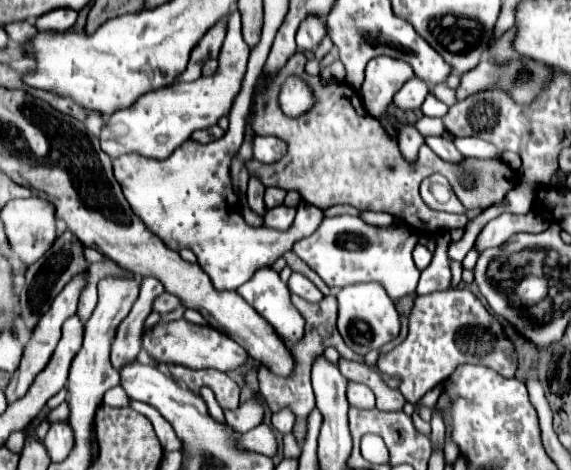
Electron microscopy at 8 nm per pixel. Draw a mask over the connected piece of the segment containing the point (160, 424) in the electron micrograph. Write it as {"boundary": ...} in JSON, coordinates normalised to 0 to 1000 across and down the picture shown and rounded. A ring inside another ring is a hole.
{"boundary":[[[231,853],[228,866],[263,891],[263,900],[270,904],[270,917],[273,917],[287,960],[312,960],[312,955],[319,955],[319,943],[315,943],[315,934],[308,934],[308,921],[301,917],[301,904],[273,870],[266,870],[263,862],[245,857],[245,853]]]}

